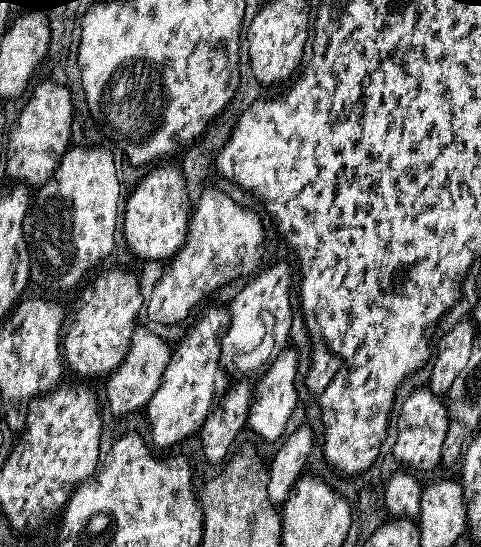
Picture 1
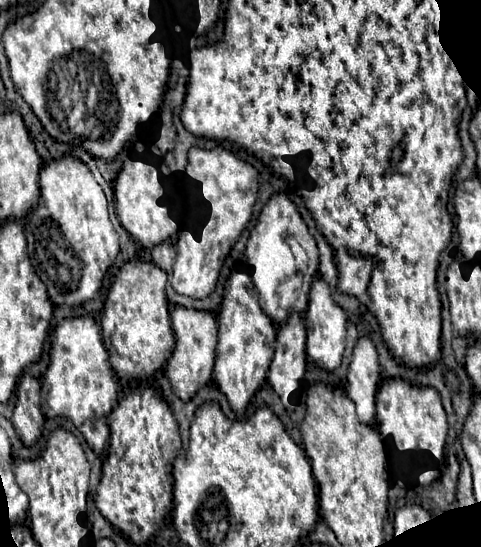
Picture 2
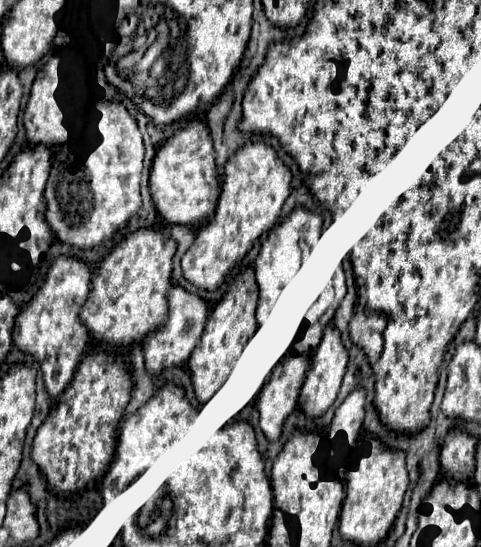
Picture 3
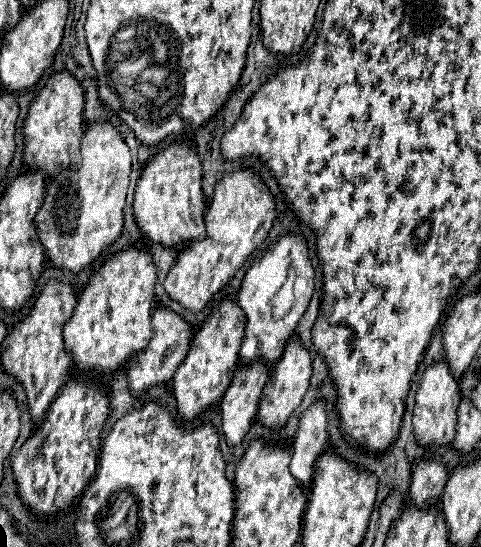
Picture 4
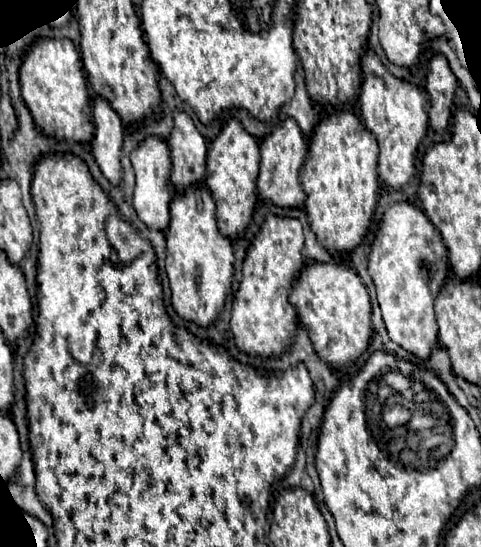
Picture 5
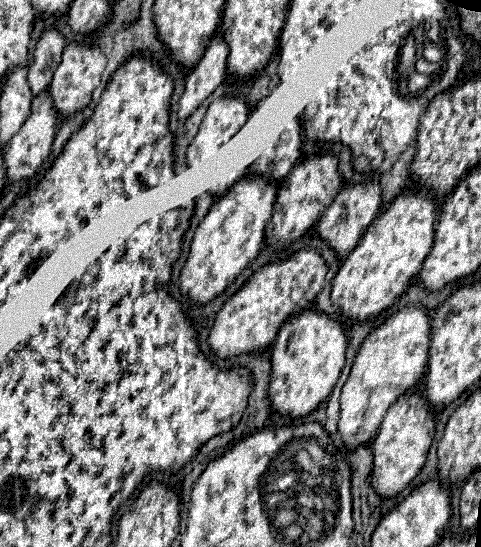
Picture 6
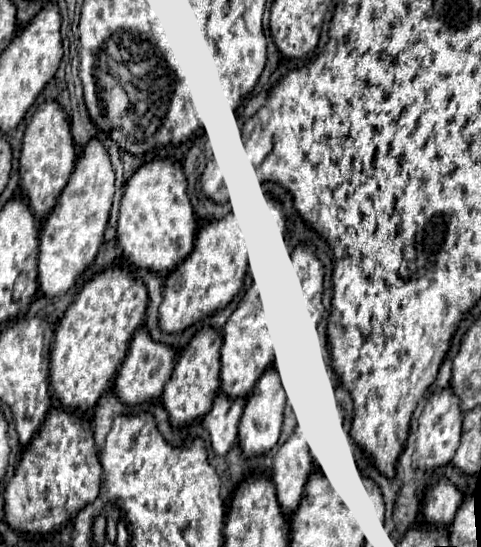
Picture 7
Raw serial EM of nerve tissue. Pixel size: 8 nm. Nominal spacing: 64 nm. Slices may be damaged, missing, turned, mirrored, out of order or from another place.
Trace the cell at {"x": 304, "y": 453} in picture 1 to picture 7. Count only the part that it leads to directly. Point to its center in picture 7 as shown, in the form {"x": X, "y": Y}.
{"x": 293, "y": 462}

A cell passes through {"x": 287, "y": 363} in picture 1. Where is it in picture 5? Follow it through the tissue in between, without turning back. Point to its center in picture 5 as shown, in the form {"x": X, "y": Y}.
{"x": 150, "y": 161}

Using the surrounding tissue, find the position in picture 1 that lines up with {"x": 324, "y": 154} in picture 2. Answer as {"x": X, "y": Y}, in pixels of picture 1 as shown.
{"x": 337, "y": 246}

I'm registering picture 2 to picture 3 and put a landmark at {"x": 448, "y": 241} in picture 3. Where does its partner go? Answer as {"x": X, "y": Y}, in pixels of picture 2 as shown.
{"x": 401, "y": 172}

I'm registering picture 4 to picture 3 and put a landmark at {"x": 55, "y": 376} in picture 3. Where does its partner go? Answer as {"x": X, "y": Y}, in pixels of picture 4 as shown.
{"x": 39, "y": 392}

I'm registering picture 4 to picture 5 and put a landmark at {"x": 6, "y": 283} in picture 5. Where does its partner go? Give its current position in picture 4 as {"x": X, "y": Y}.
{"x": 459, "y": 358}

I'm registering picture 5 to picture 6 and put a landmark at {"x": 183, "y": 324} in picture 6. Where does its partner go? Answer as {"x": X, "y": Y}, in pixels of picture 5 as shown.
{"x": 208, "y": 346}

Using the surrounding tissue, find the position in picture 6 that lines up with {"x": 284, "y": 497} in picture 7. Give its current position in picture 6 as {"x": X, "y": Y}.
{"x": 220, "y": 45}

